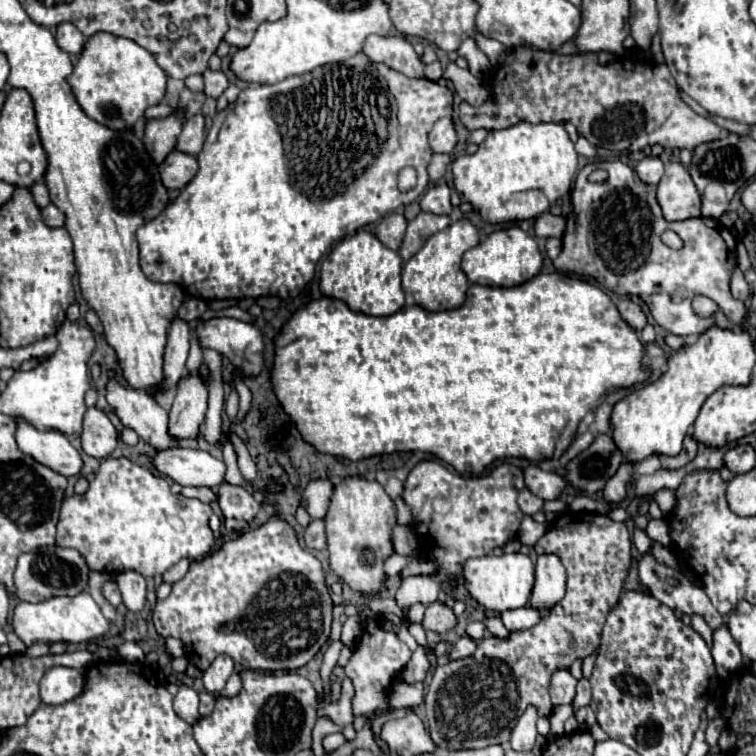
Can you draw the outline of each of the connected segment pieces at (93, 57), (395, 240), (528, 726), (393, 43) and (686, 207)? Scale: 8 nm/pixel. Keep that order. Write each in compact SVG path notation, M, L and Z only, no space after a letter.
M99 32L91 36L69 76L69 84L83 112L113 130L135 130L137 120L145 120L145 110L163 100L167 74L157 66L151 52L133 40Z
M389 214L385 216L377 228L375 228L375 236L379 238L379 242L391 250L397 250L401 246L401 240L405 236L405 228L407 228L407 220L403 214Z
M527 708L523 712L523 716L517 720L517 726L511 732L511 748L513 750L533 750L535 738L537 738L537 730L535 730L535 722L537 722L537 712L535 708Z
M369 36L365 40L363 52L375 64L385 64L395 72L401 72L409 78L423 78L425 66L415 54L411 42L399 36Z
M681 162L665 164L665 174L657 186L657 202L669 222L701 216L701 196Z

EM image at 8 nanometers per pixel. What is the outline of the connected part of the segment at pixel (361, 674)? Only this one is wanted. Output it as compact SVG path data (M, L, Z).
M379 618L369 620L365 624L363 636L359 644L355 646L347 666L345 674L353 682L355 696L353 696L353 716L369 716L373 710L381 708L387 702L387 688L391 686L393 678L407 666L411 660L411 650L405 642L399 640L399 636L391 630L385 630L379 622Z

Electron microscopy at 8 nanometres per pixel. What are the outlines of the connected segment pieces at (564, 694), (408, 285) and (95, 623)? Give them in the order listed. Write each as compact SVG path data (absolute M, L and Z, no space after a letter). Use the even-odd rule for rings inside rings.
M569 670L555 672L555 676L551 680L551 702L553 702L553 706L573 704L575 686L577 686L577 680L571 676Z
M461 218L447 226L445 230L433 234L425 246L403 264L401 268L401 282L403 282L403 292L411 294L419 306L425 310L453 310L459 308L465 300L465 292L469 288L467 276L461 270L461 256L479 244L479 232L477 228Z
M81 592L79 596L73 596L73 598L61 596L55 600L45 600L43 604L21 602L13 614L13 630L25 642L25 646L31 646L35 642L43 642L43 644L55 644L55 642L87 644L87 642L103 638L109 632L109 620L103 616L101 608L91 598L91 594Z

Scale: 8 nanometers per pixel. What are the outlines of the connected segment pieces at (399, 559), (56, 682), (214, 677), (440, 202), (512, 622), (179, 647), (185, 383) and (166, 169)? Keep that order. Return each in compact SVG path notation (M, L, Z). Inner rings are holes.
M399 554L389 556L389 558L385 560L385 576L391 578L391 582L399 584L399 582L397 582L397 574L401 572L401 568L405 568L407 562L409 562L407 556L399 556Z
M55 666L47 670L41 684L41 700L49 706L59 706L75 700L85 690L85 670Z
M217 656L213 664L203 672L203 684L207 692L219 694L225 688L227 678L233 672L233 660L229 656Z
M433 184L427 188L427 192L421 196L419 204L423 212L431 214L449 214L451 202L449 202L449 186L447 184Z
M529 606L517 608L517 610L507 610L507 612L501 614L501 620L503 620L503 624L505 624L505 628L507 628L509 632L527 630L527 628L535 626L541 618L543 618L543 612L533 610L533 608L529 608Z
M167 638L167 640L165 640L165 648L167 648L167 652L169 652L171 656L175 656L175 658L185 656L183 642L181 642L181 640L177 640L177 638Z
M189 374L177 384L177 396L169 412L169 434L175 440L197 438L207 412L207 386L199 374Z
M173 150L165 162L161 164L161 180L165 188L185 188L187 182L197 174L199 164L197 158L191 154L183 154L179 150Z

